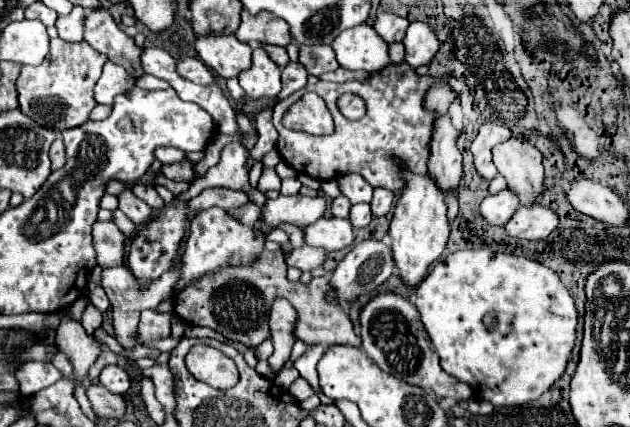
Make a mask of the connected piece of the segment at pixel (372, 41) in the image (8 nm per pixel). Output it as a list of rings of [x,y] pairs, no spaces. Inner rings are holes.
[[[359,25],[343,31],[335,37],[331,45],[337,57],[339,67],[349,71],[379,71],[379,67],[387,67],[389,53],[387,43],[371,31],[369,25]]]

